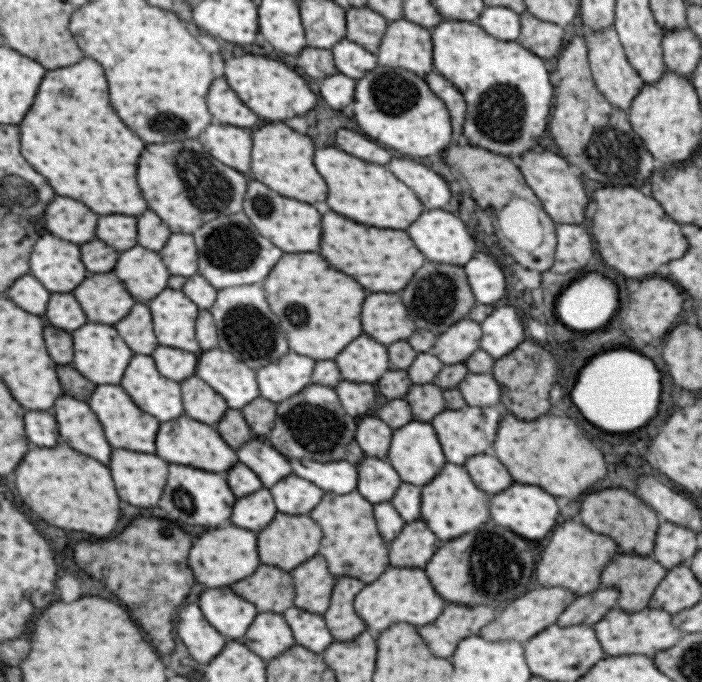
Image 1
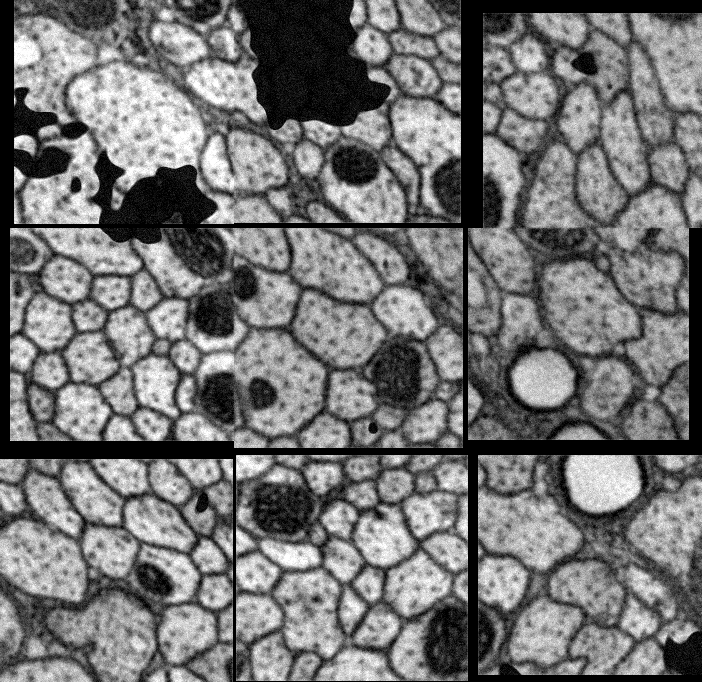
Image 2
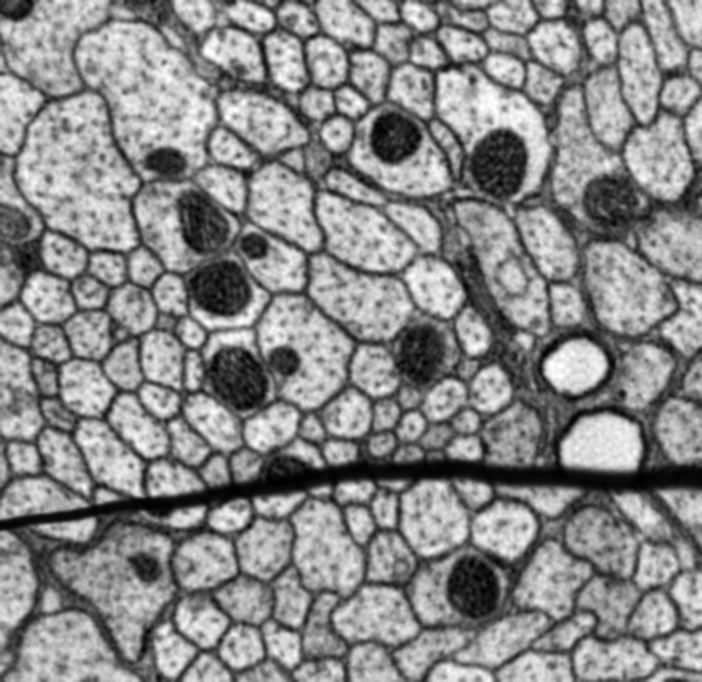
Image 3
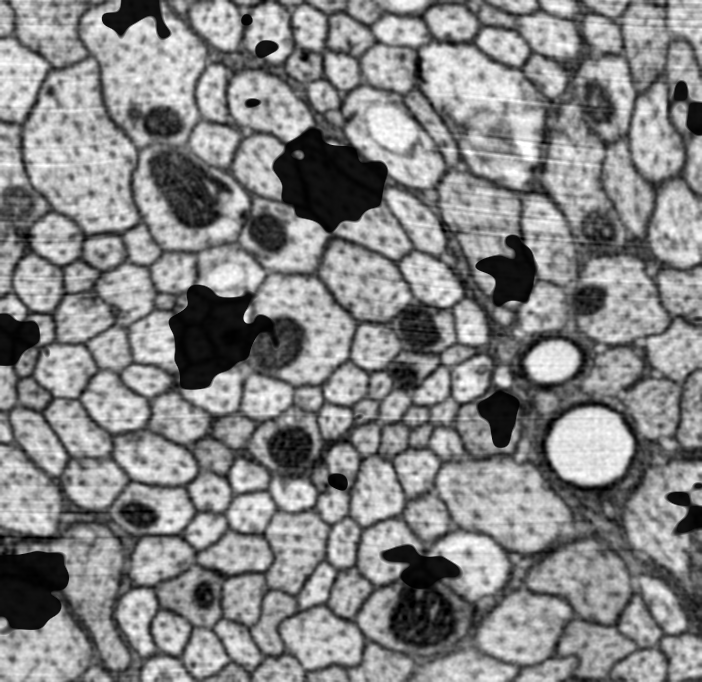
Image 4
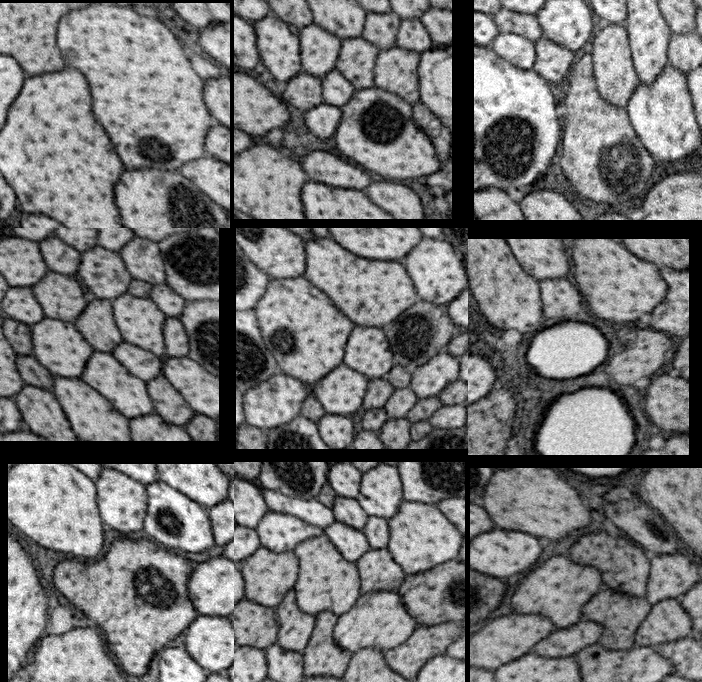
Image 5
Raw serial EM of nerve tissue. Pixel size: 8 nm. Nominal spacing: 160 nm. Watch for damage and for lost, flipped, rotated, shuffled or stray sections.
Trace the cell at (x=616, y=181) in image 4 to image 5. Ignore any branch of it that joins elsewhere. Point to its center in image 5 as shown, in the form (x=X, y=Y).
(x=613, y=71)

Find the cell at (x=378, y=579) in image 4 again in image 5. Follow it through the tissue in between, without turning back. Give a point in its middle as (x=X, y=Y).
(x=419, y=540)

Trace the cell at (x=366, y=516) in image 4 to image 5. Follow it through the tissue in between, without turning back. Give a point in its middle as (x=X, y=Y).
(x=379, y=495)

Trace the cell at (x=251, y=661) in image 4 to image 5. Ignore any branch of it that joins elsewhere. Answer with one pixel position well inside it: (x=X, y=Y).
(x=286, y=668)

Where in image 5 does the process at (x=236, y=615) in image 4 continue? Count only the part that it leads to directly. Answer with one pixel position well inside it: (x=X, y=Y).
(x=295, y=629)

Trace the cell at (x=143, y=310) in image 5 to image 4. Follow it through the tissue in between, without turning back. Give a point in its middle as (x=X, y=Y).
(x=156, y=336)

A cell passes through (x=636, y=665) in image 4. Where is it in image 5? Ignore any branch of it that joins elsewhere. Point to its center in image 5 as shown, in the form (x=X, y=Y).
(x=667, y=622)

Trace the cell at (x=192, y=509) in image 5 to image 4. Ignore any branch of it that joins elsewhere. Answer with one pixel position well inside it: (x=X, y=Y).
(x=143, y=510)

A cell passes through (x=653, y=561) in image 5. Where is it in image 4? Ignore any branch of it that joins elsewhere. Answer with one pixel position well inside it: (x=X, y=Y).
(x=636, y=623)

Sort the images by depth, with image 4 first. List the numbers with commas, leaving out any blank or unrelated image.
4, 2, 1, 3, 5

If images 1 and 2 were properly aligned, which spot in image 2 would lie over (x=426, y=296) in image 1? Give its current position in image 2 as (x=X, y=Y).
(x=388, y=371)

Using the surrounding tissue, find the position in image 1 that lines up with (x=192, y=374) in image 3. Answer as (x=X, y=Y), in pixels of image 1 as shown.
(x=202, y=329)

